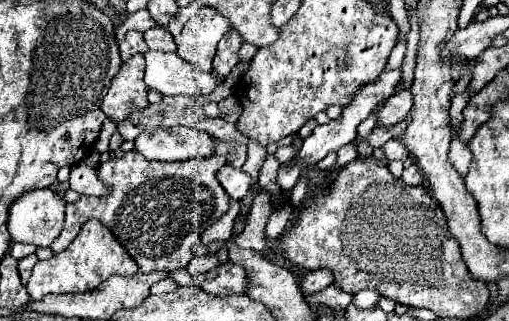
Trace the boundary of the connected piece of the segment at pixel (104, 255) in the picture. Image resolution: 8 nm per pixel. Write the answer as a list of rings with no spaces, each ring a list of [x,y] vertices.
[[[91,219],[87,225],[83,225],[81,233],[73,239],[73,243],[63,251],[53,255],[47,261],[39,261],[33,267],[33,275],[29,283],[25,285],[27,293],[33,301],[41,301],[49,293],[85,293],[95,289],[101,281],[113,275],[135,275],[139,267],[131,257],[127,257],[125,249],[115,241],[111,231],[101,225],[99,221]]]

